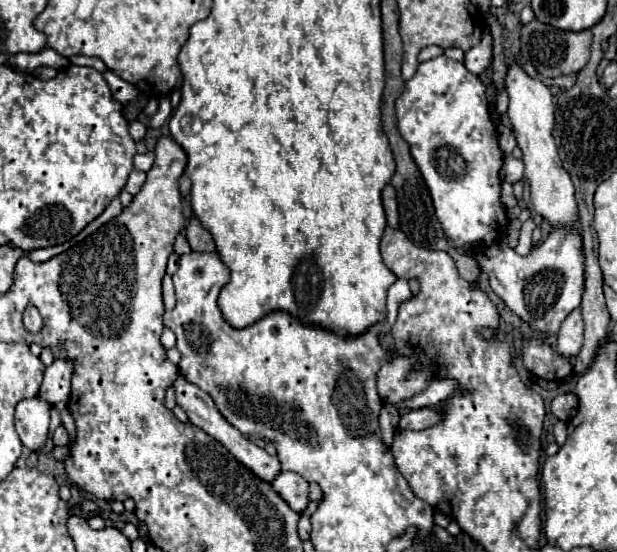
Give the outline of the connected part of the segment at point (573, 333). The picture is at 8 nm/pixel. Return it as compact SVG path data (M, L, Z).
M580 308L572 310L568 318L562 322L558 330L558 352L564 354L566 358L576 356L582 348L584 340L584 324L582 324L582 312Z

